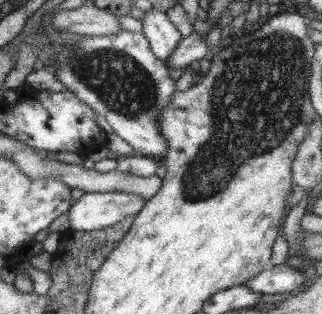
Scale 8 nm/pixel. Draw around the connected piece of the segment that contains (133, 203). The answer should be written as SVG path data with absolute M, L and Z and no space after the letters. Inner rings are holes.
M123 191L84 193L67 210L68 228L95 231L109 227L127 216L137 215L145 202L143 197Z

